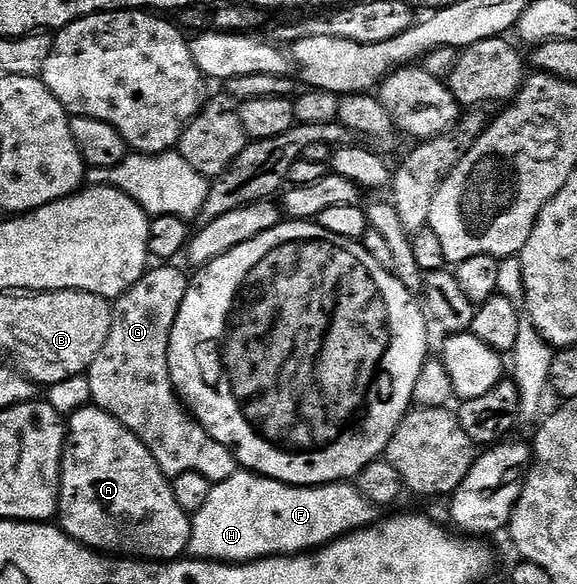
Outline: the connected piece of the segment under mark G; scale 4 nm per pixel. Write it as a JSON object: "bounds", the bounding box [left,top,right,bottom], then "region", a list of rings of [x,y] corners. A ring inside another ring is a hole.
{"bounds":[87,263,238,483],"region":[[[161,263],[156,266],[158,269],[150,268],[127,292],[116,298],[111,309],[113,322],[107,339],[87,370],[89,393],[93,396],[92,404],[96,408],[119,419],[127,431],[134,433],[143,442],[166,477],[172,479],[184,473],[198,473],[210,483],[216,483],[238,473],[237,461],[230,449],[211,439],[208,431],[189,412],[182,398],[178,397],[173,380],[169,378],[169,340],[190,282],[184,271],[175,266],[173,263]]]}

